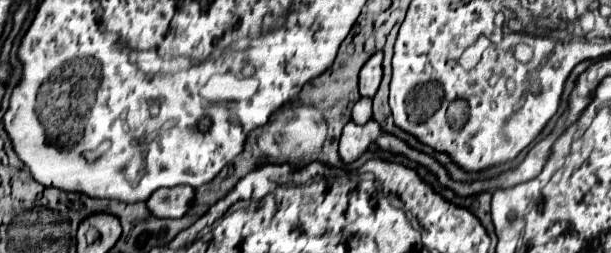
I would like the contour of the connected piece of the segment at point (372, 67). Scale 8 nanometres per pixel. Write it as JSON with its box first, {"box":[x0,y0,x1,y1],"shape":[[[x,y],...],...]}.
{"box":[359,52,383,98],"shape":[[[375,52],[365,66],[361,68],[359,74],[359,92],[361,96],[369,96],[373,98],[379,84],[381,84],[381,62],[383,62],[383,52]]]}

